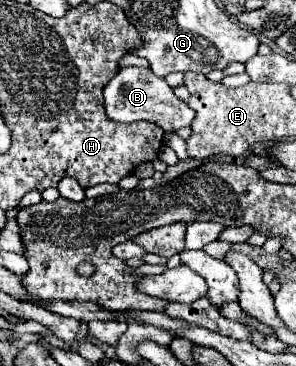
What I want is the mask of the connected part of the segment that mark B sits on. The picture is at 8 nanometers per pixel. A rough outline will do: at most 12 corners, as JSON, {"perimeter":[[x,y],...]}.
{"perimeter":[[121,68],[105,86],[107,116],[165,132],[195,118],[149,68]]}

